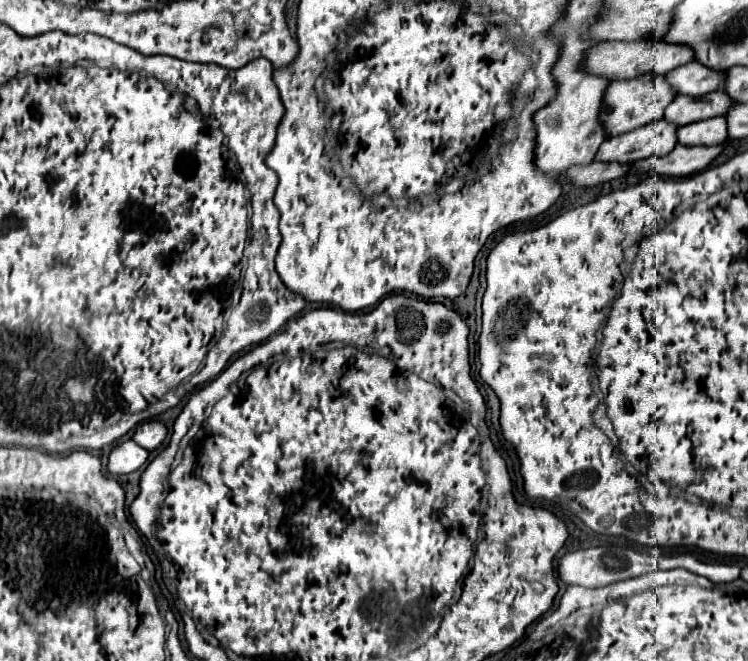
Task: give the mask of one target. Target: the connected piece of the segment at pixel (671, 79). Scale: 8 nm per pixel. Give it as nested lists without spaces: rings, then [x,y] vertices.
[[[689,62],[683,64],[671,72],[665,74],[665,80],[671,84],[673,92],[685,94],[685,96],[705,96],[713,90],[719,90],[719,84],[723,84],[723,72],[707,72],[701,64]]]

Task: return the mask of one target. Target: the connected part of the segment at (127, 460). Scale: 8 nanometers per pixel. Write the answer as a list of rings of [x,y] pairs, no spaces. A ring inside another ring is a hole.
[[[125,440],[111,450],[107,470],[111,474],[131,474],[147,462],[147,456],[149,452],[145,448],[141,448],[133,440]]]

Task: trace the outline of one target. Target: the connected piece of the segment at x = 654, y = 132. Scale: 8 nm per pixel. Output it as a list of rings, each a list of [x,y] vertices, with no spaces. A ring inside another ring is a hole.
[[[655,120],[621,136],[607,138],[599,146],[595,162],[615,160],[619,164],[631,164],[635,160],[643,160],[649,156],[665,156],[677,144],[675,128],[675,124]]]

